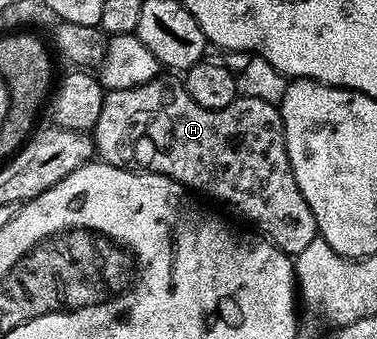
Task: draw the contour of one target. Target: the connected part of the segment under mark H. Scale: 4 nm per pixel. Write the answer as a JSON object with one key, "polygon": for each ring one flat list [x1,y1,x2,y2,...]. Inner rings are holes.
{"polygon":[[158,76,135,88,106,93,103,108,99,110,99,120,91,131,96,157,113,166,167,176,198,195,206,194,229,206,235,217,254,222,262,230,258,231,285,254,296,256,303,252,303,248,319,235,315,216,307,200,303,200,303,192,299,192,299,184,295,184,295,176,291,172,280,109,267,100,240,96,227,104,227,108,203,108,191,100,184,85,177,83,176,86,165,77,169,76]]}

